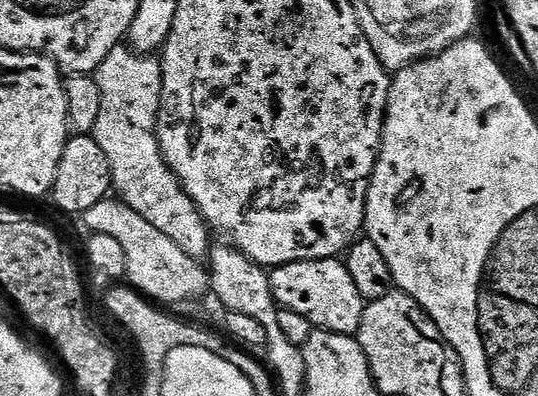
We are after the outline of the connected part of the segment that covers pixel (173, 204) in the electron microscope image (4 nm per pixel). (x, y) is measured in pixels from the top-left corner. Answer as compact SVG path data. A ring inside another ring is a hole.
M120 46L101 62L94 77L101 86L101 114L97 117L93 135L97 146L105 150L105 158L109 158L111 182L118 199L137 210L145 222L157 226L161 234L173 238L173 242L190 256L206 257L213 244L209 225L198 206L187 197L159 148L157 129L163 103L162 63L154 55L136 51L131 46Z

